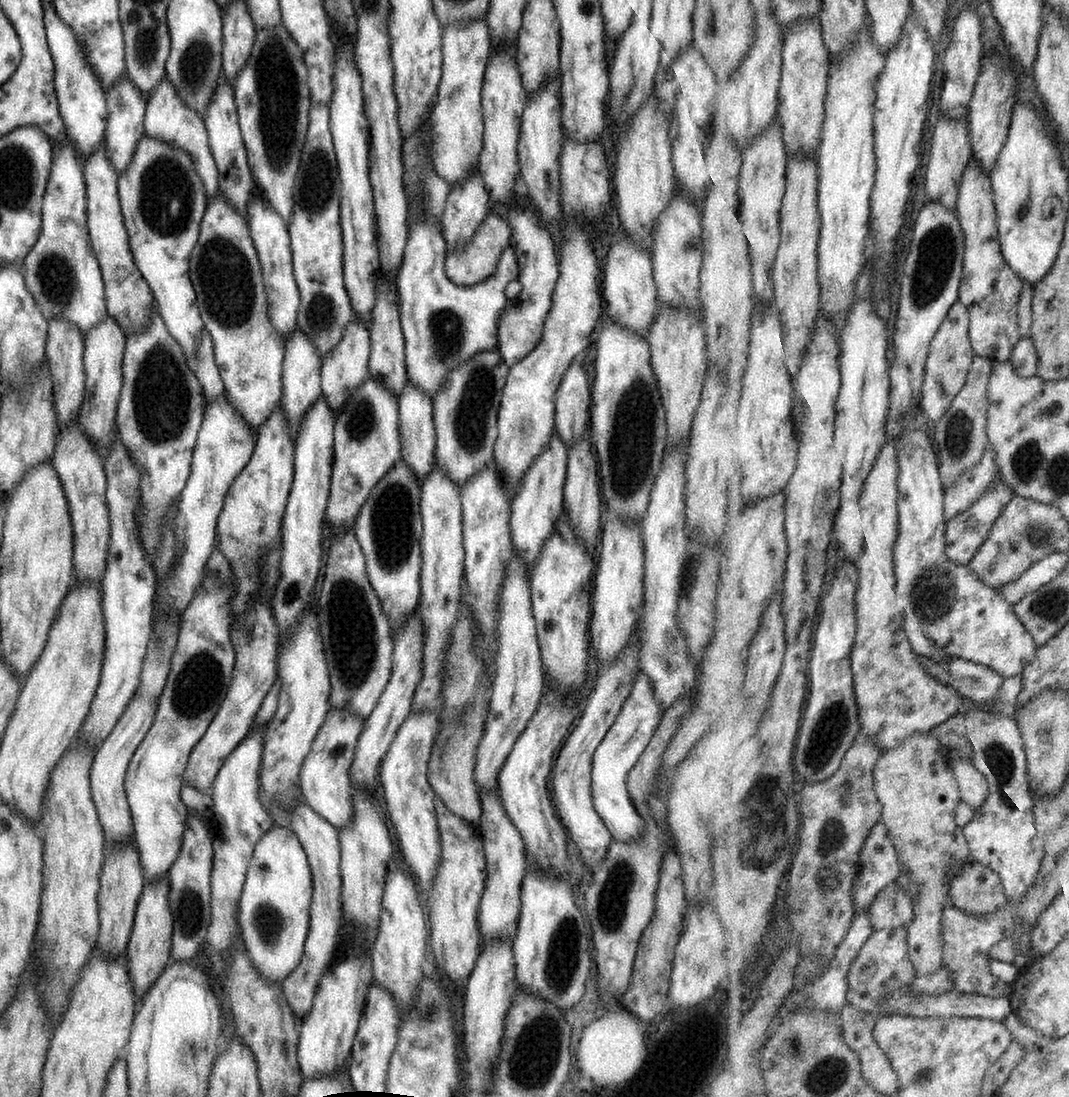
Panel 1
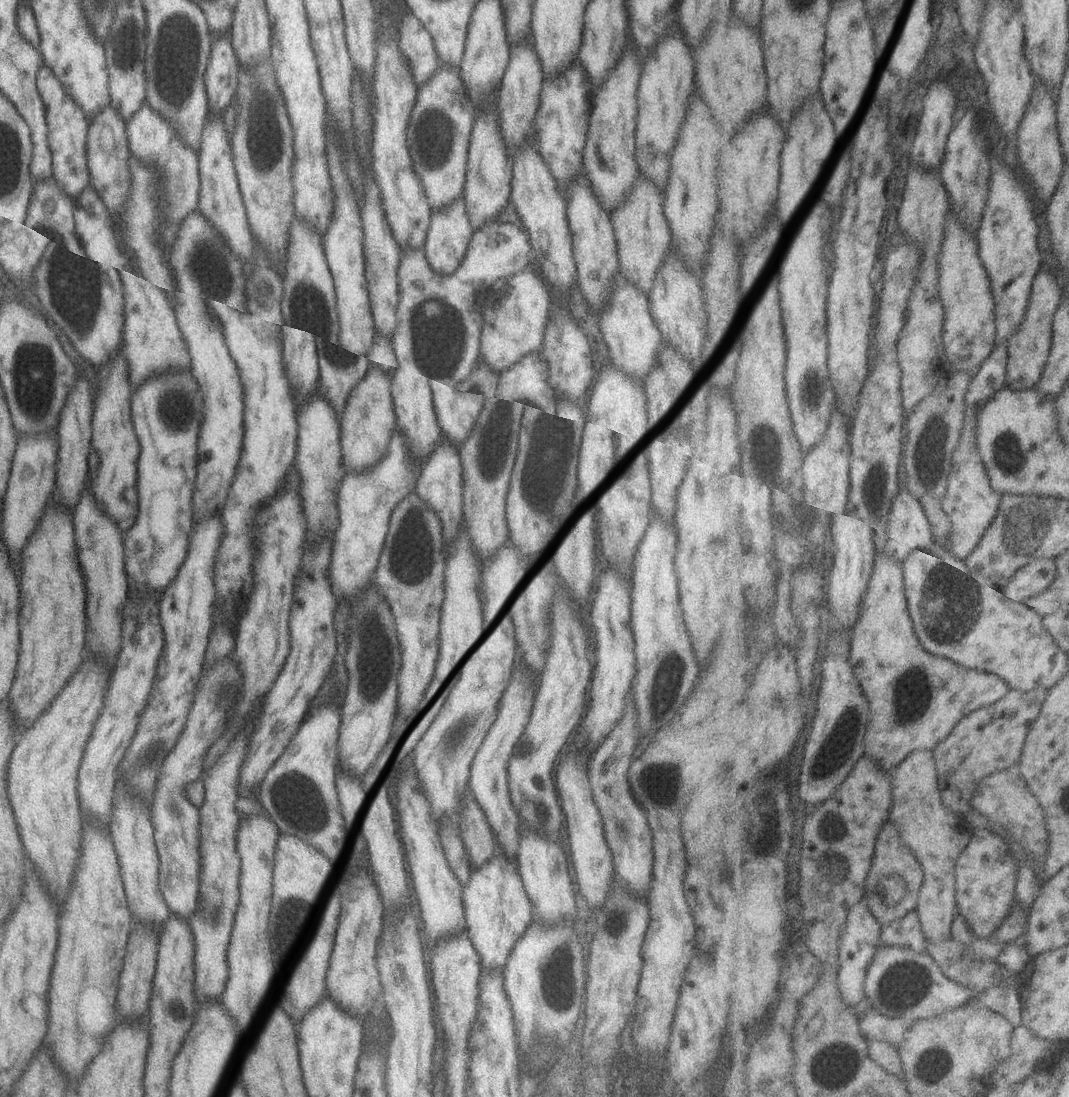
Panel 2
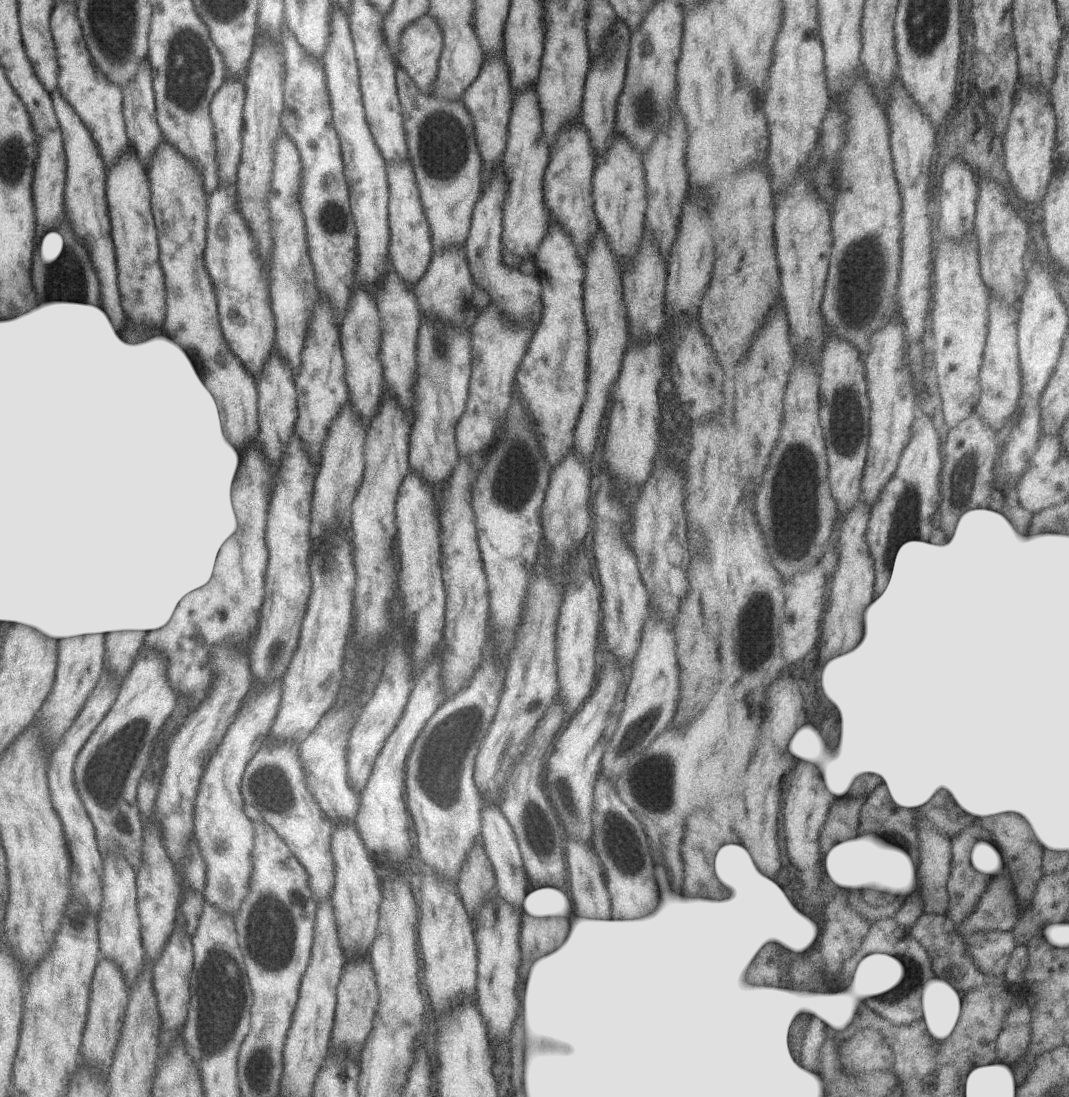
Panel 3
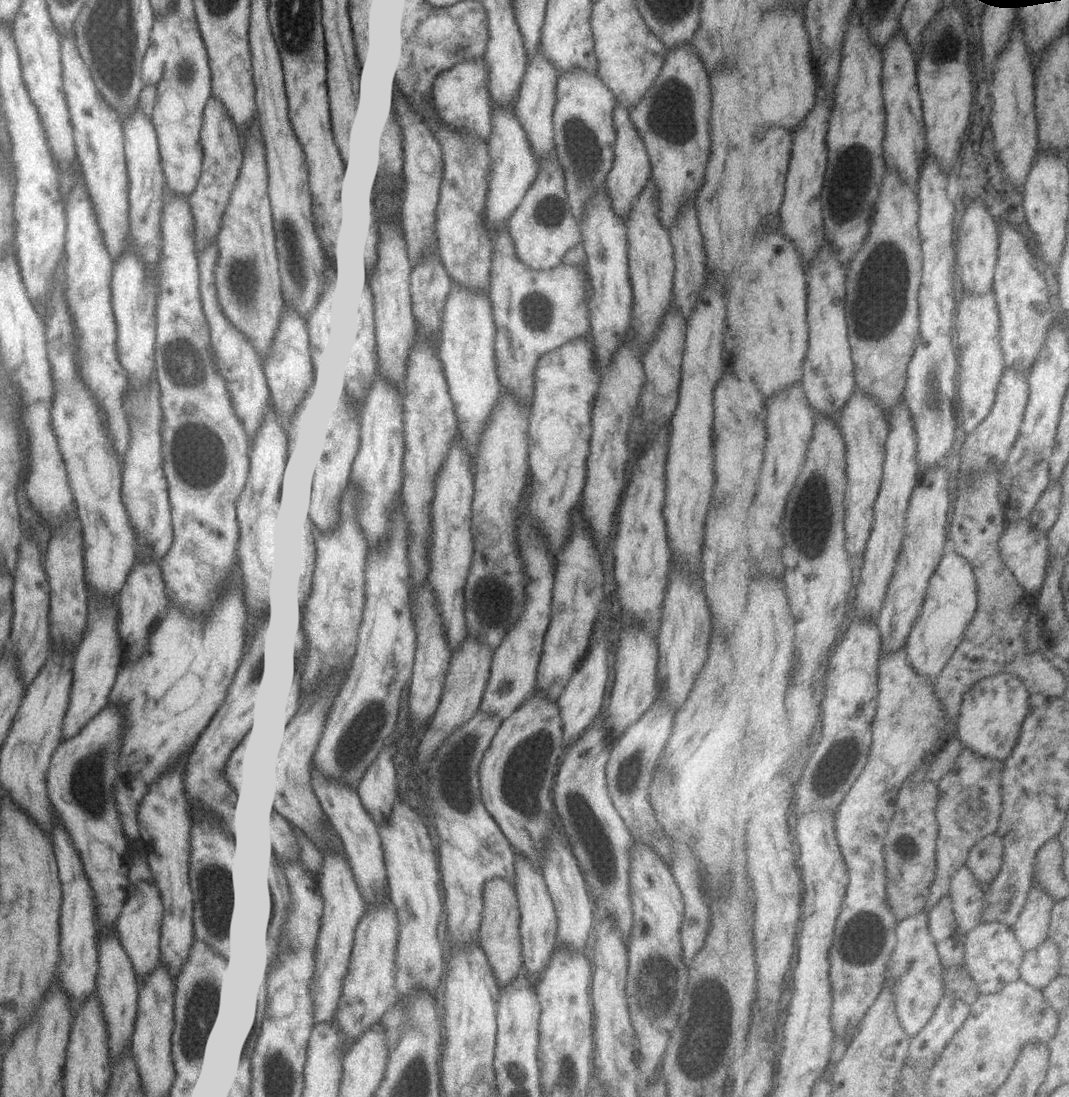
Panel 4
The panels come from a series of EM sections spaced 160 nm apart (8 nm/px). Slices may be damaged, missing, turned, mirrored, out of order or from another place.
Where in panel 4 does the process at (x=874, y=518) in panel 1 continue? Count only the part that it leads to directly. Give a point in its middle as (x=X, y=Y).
(x=910, y=717)

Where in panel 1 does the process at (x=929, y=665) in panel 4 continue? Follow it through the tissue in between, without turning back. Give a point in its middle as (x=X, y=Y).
(x=947, y=602)

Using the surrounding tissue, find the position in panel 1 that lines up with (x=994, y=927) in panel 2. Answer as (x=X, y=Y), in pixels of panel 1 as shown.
(x=988, y=935)

